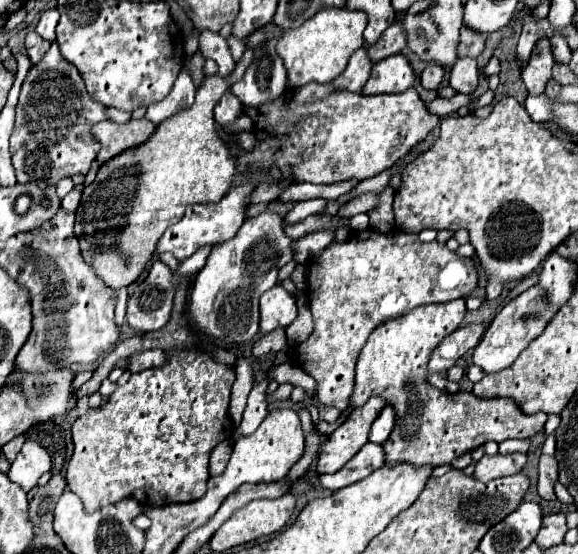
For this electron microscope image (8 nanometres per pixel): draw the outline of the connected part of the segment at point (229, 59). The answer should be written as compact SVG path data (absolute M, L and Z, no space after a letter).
M210 30L200 32L200 50L206 59L216 60L219 74L226 76L234 70L236 62L231 55L227 41L218 34Z

